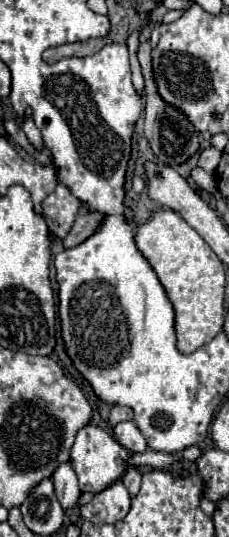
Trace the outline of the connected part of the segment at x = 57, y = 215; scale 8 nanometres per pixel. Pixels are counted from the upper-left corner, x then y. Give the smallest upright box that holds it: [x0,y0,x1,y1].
[42,184,80,240]

